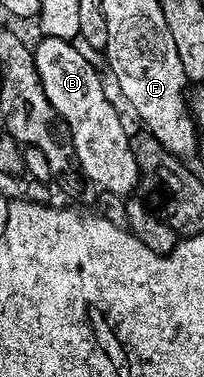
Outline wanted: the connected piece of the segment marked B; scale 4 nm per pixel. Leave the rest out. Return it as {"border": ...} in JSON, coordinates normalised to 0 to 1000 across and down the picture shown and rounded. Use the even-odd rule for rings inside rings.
{"border":[[[211,95],[186,106],[186,125],[172,119],[157,133],[167,178],[255,286],[275,286],[353,350],[353,382],[422,480],[480,504],[652,517],[686,485],[686,464],[667,414],[647,414],[642,358],[618,355],[618,334],[574,286],[520,252],[520,228],[495,207],[505,199],[392,149],[348,109]]]}

